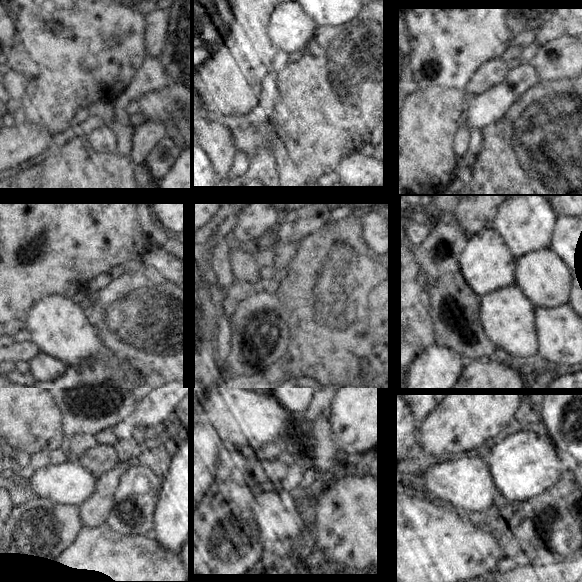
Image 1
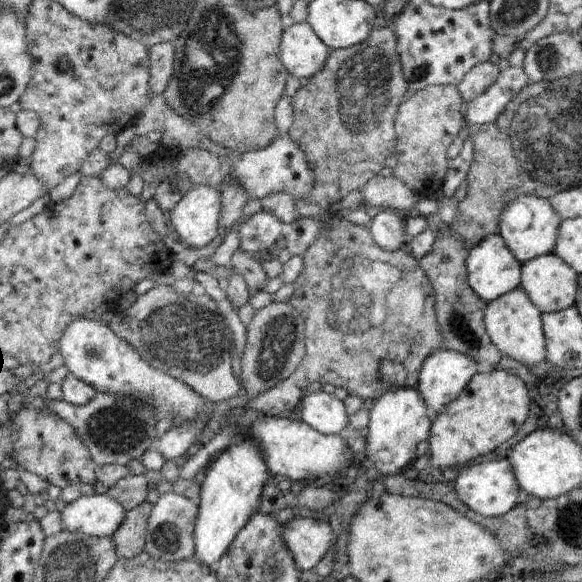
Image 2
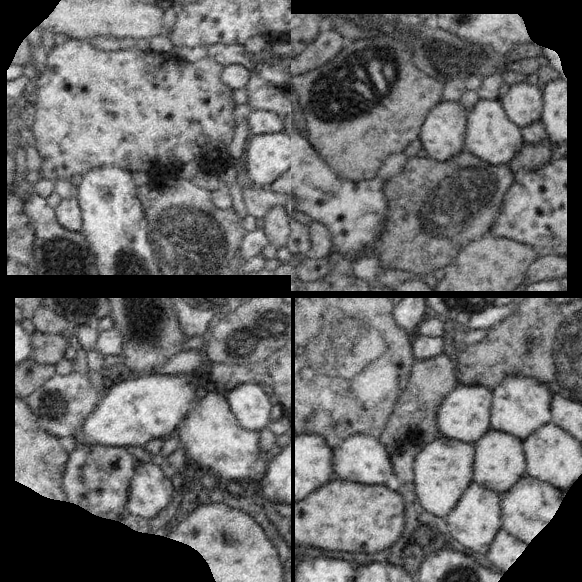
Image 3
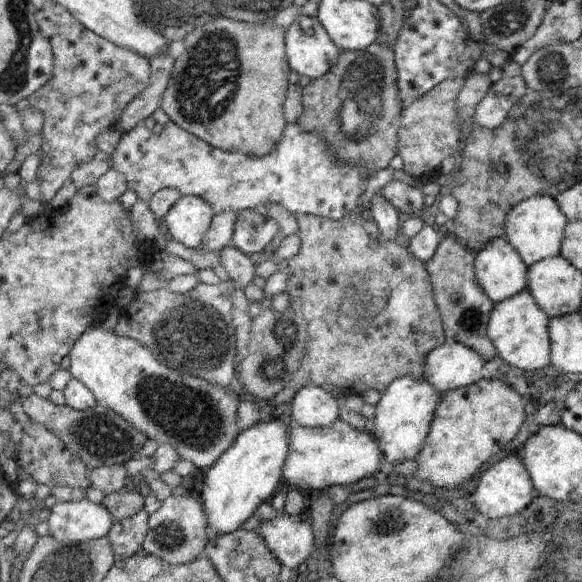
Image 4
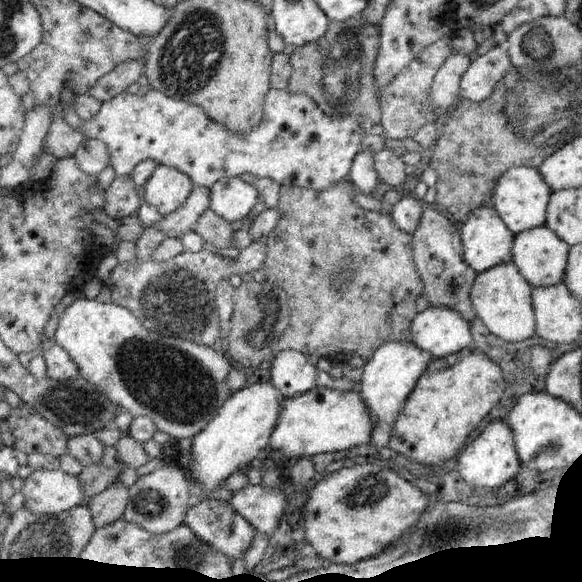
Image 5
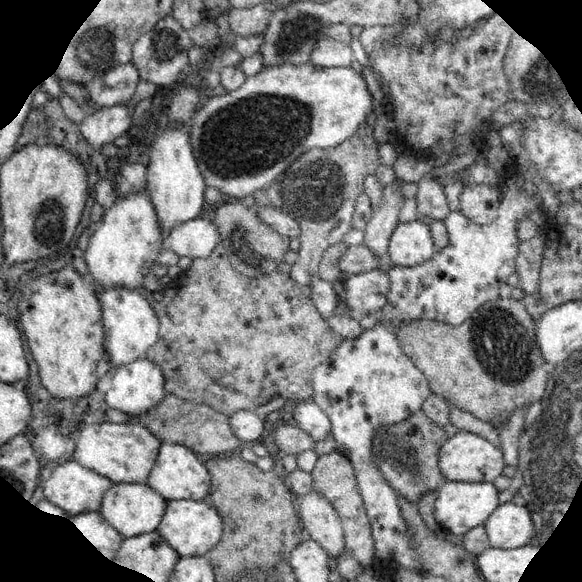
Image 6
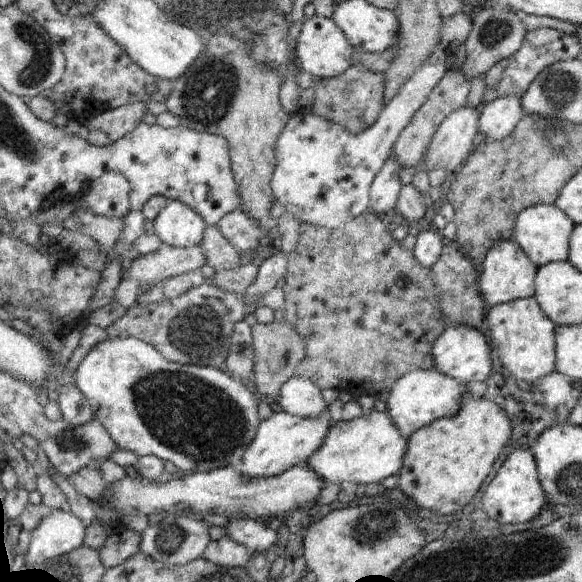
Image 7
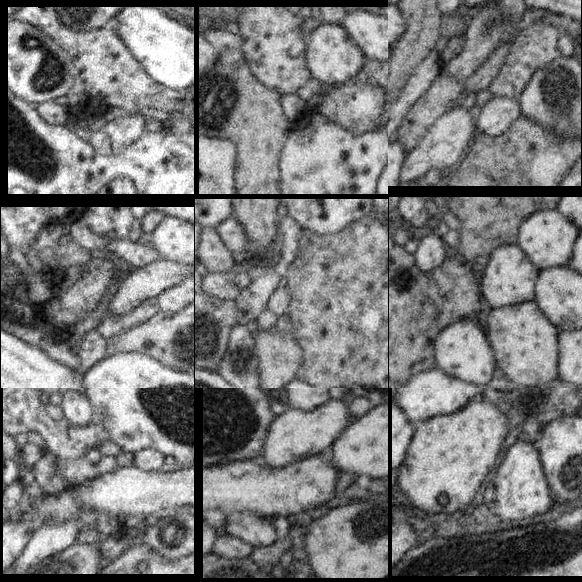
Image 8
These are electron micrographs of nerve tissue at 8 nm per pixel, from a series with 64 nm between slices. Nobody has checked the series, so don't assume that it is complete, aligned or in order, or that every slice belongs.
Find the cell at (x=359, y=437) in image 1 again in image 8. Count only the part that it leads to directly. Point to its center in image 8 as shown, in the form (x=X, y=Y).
(x=435, y=389)

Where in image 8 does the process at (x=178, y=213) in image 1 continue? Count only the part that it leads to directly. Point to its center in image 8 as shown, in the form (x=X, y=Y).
(x=178, y=241)

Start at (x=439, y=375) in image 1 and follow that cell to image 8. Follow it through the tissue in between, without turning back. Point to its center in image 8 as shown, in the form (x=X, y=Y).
(x=463, y=350)

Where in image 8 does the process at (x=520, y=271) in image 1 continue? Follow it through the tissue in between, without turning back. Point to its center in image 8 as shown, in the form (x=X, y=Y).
(x=569, y=300)

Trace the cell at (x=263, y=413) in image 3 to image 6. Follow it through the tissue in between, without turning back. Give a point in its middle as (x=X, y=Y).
(x=196, y=237)

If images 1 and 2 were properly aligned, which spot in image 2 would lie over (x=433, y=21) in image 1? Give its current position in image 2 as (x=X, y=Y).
(x=423, y=22)

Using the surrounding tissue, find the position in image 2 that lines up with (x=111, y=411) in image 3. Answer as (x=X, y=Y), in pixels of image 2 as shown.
(x=216, y=503)

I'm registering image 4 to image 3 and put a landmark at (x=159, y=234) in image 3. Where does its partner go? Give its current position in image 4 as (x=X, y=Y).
(x=159, y=350)

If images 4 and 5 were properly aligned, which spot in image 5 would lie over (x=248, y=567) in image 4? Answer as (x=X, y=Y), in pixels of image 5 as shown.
(x=229, y=535)

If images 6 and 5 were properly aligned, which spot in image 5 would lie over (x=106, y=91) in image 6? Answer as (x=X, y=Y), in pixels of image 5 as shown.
(x=221, y=527)

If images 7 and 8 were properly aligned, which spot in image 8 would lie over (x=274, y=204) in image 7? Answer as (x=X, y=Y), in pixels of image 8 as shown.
(x=274, y=209)

